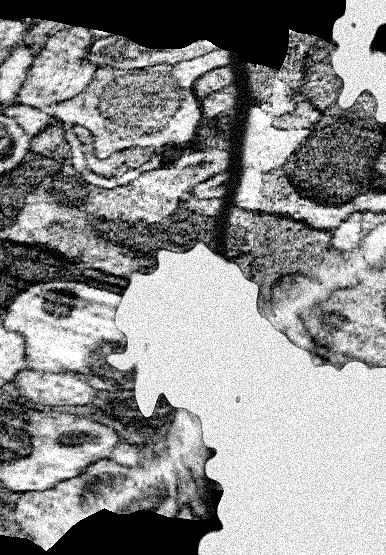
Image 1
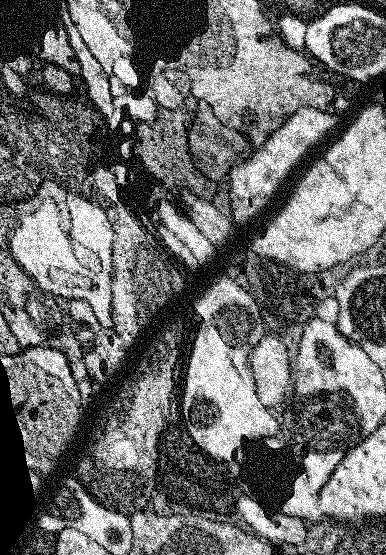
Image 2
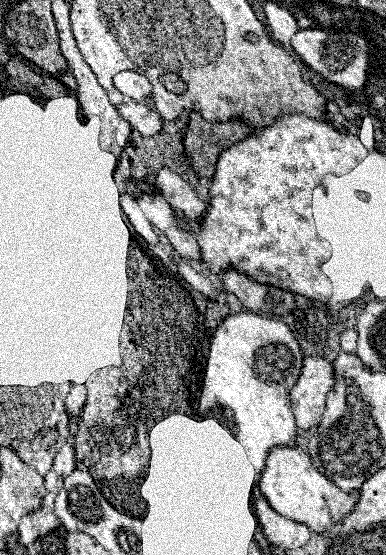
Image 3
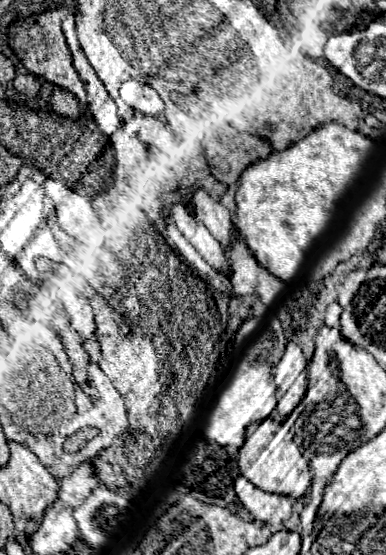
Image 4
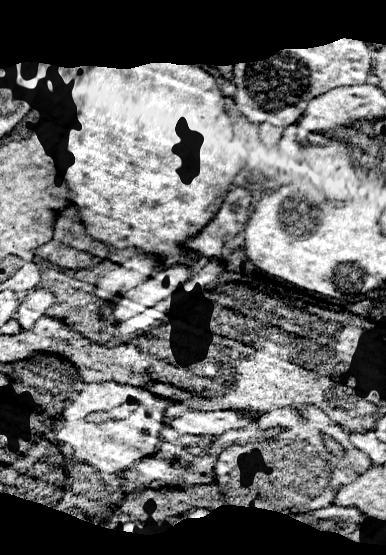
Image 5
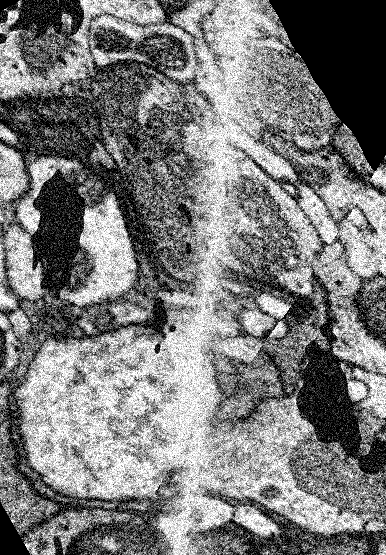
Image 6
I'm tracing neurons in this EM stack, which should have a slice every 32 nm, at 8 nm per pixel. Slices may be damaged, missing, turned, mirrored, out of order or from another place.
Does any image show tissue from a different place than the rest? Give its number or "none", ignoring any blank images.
none

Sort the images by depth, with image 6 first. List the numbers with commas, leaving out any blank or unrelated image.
6, 3, 5, 4, 2, 1

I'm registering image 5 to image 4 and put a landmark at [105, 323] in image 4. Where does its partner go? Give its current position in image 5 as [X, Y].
[217, 402]

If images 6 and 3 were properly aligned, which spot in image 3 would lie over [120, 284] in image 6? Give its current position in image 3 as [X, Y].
[241, 324]

